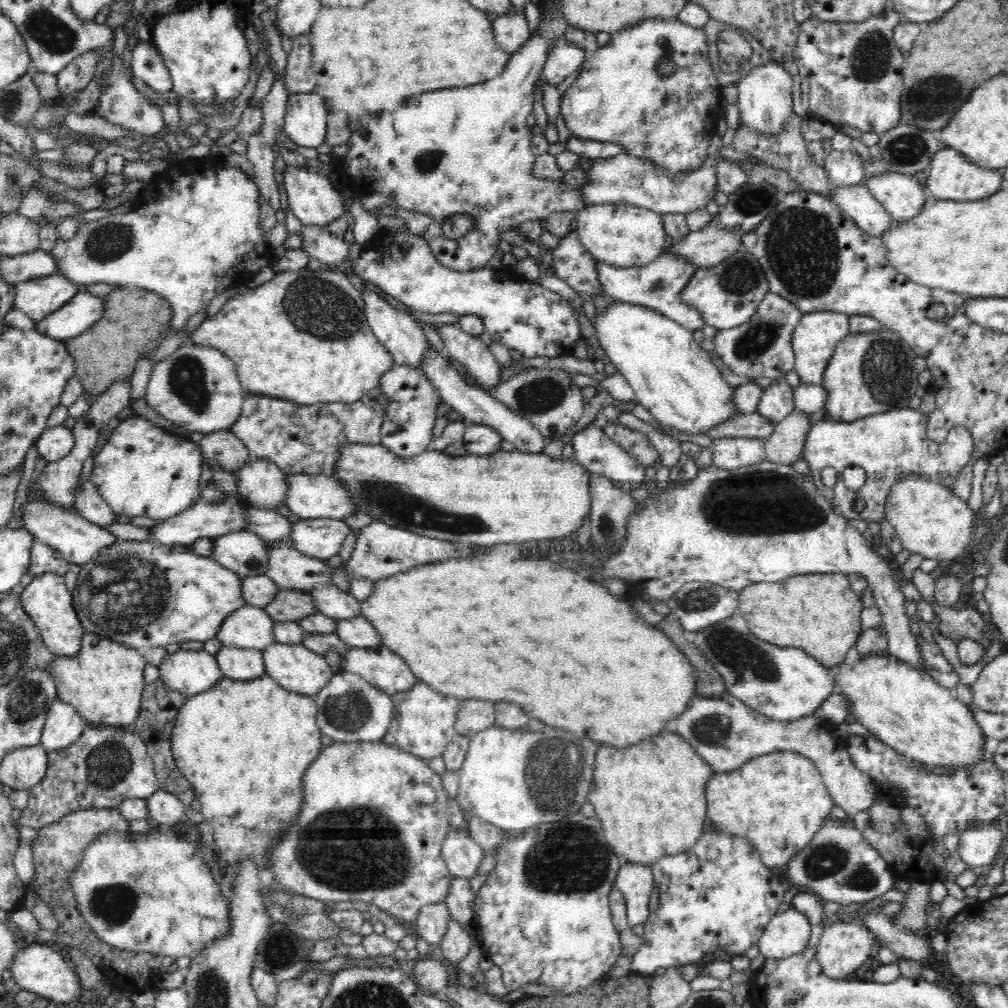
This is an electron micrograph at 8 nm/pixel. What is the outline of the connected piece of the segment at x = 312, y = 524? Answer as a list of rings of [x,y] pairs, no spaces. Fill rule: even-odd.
[[[294,519],[288,540],[298,552],[327,560],[339,554],[350,532],[342,519]]]

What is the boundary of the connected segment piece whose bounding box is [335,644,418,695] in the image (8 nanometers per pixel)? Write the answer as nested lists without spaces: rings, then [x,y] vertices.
[[[382,644],[348,649],[335,674],[340,672],[353,672],[388,695],[409,690],[418,681],[405,660]]]

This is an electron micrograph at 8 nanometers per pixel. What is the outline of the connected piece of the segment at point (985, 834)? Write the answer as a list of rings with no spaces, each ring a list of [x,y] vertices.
[[[997,823],[968,828],[959,837],[958,856],[977,871],[979,867],[995,862],[1005,839]]]

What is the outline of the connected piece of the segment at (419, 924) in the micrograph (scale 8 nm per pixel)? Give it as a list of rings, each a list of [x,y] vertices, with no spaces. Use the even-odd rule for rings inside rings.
[[[445,901],[422,906],[414,922],[415,931],[429,945],[437,944],[444,936],[451,916]]]

